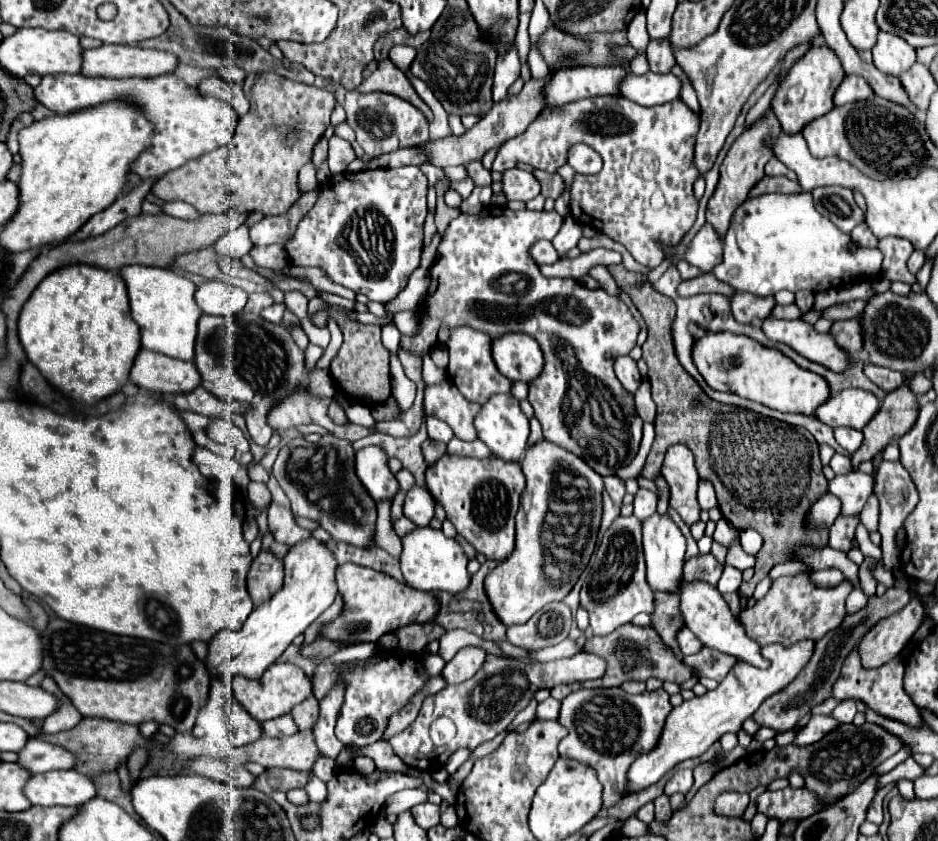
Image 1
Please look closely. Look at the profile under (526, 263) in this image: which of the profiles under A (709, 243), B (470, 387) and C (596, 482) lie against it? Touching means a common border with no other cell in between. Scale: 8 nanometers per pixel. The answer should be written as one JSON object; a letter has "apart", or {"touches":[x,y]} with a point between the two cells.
{"A":"apart","B":{"touches":[466,326]},"C":{"touches":[575,455]}}

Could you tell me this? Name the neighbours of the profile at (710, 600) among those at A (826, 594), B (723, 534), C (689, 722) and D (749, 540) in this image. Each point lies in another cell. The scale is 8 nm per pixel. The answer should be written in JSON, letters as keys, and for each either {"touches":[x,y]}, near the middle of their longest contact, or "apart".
{"A":{"touches":[747,632]},"B":"apart","C":{"touches":[755,666]},"D":"apart"}

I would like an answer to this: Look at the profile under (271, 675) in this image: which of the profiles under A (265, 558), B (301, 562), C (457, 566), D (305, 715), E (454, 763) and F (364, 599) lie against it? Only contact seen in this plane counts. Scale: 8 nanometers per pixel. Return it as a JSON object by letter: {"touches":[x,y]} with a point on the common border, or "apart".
{"A":"apart","B":{"touches":[255,679]},"C":"apart","D":{"touches":[301,702]},"E":"apart","F":"apart"}

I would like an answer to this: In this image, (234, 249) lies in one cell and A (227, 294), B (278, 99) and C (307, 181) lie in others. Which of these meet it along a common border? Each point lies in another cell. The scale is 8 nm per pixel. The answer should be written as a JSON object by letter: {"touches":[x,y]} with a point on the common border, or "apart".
{"A":"apart","B":{"touches":[257,211]},"C":"apart"}

